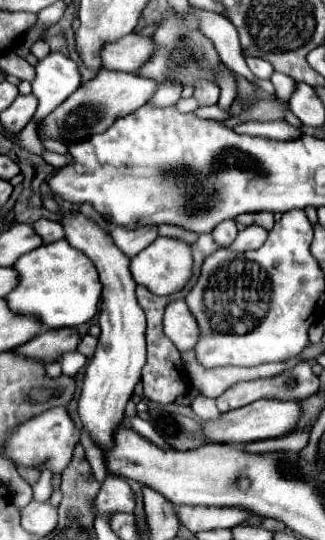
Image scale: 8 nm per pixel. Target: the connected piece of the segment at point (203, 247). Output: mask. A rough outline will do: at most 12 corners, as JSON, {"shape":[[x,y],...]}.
{"shape":[[201,234],[193,244],[197,258],[197,272],[203,260],[211,256],[219,246],[211,240],[211,234]]}

